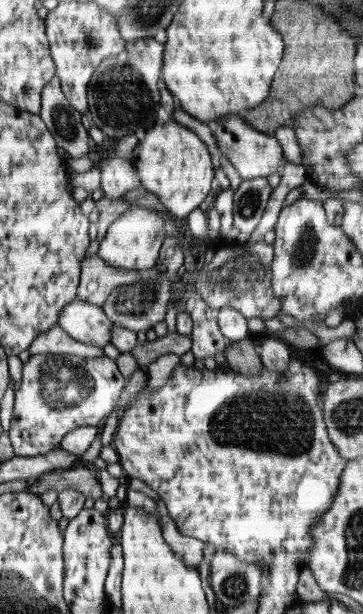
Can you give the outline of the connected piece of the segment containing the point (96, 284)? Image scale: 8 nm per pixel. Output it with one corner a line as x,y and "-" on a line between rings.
98,254
84,256
80,266
77,300
103,308
112,289
140,280
156,280
159,275
155,267
140,271
125,270
108,266

